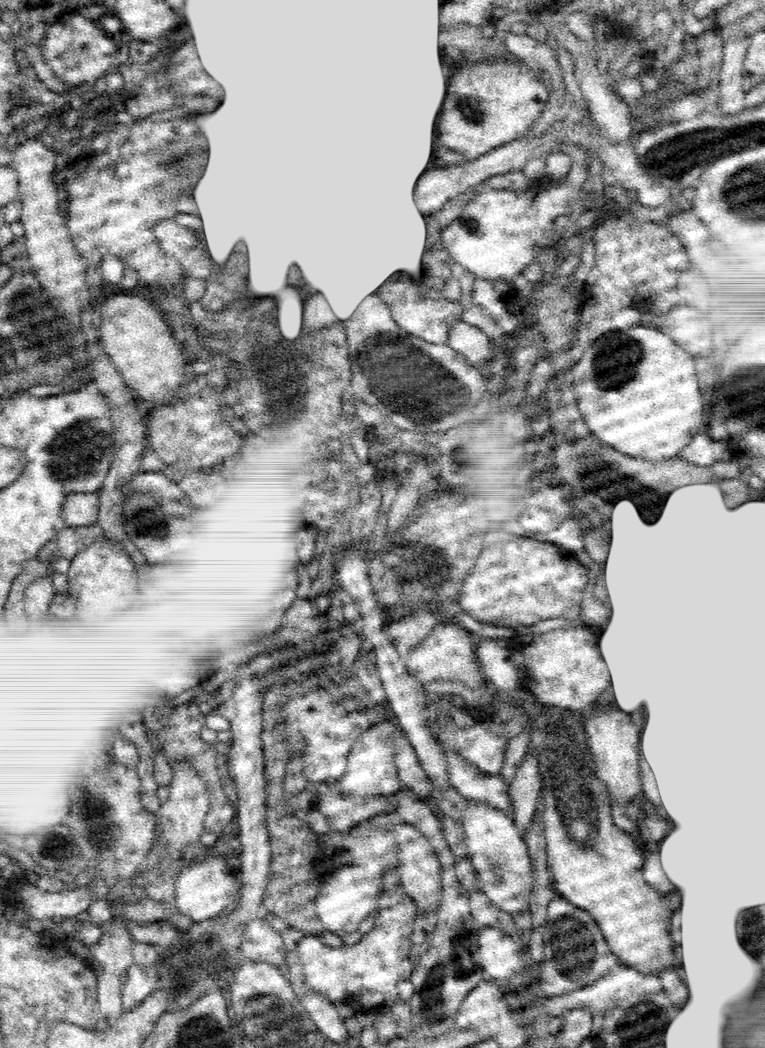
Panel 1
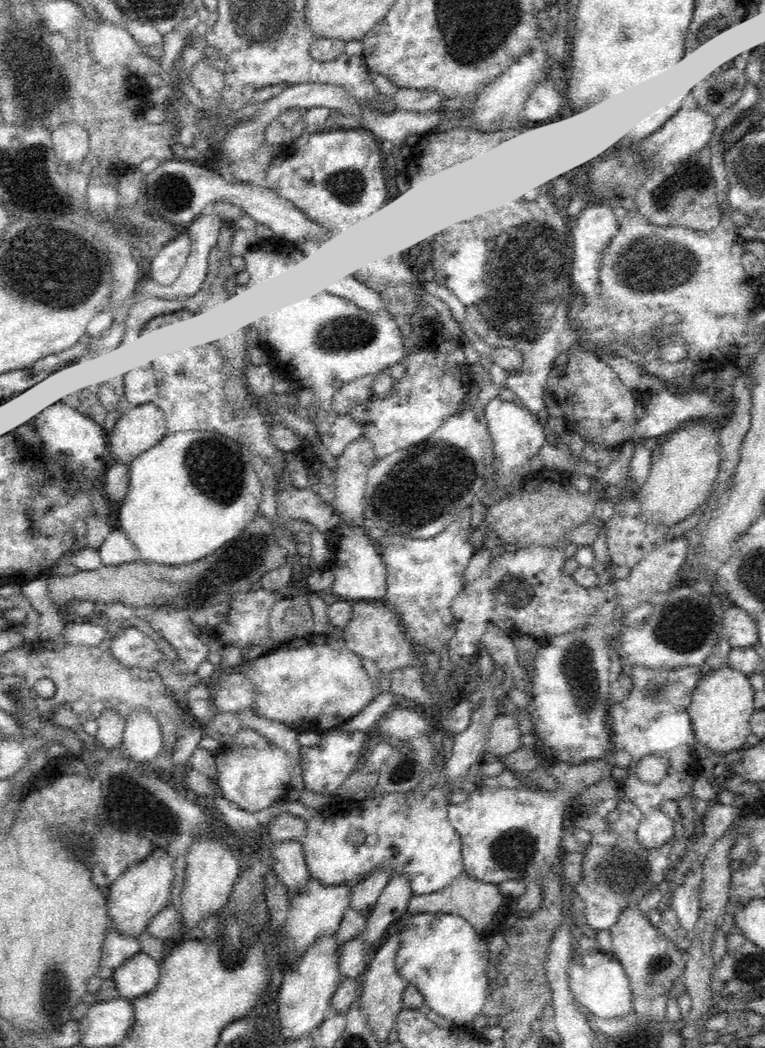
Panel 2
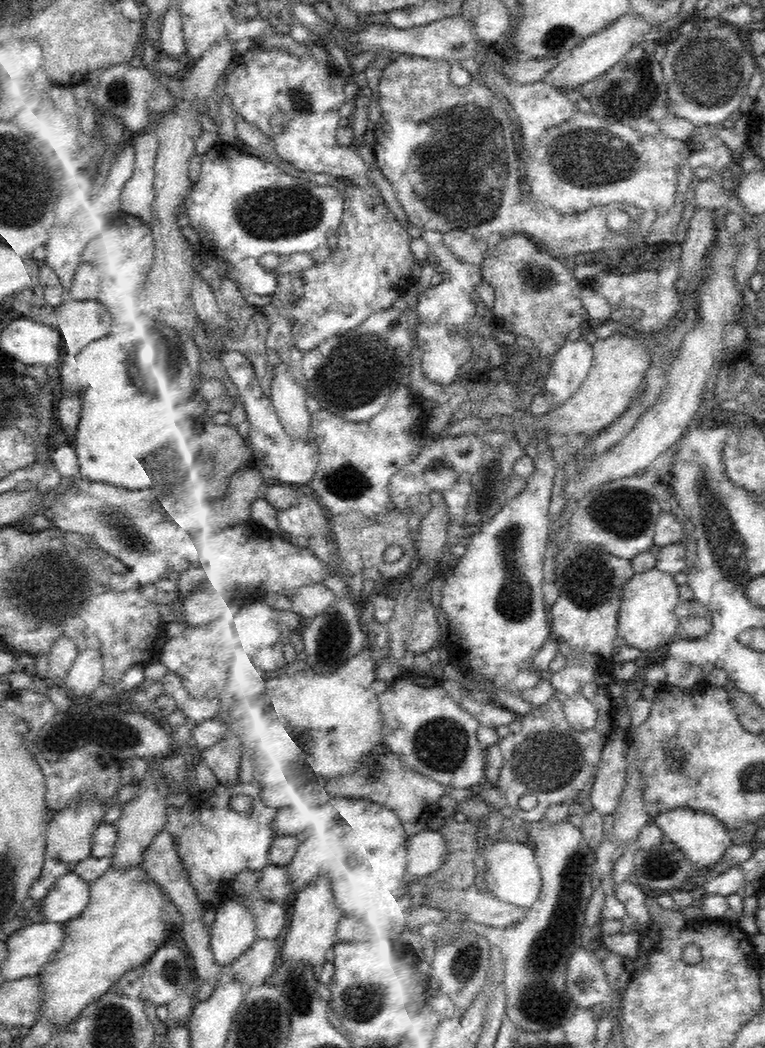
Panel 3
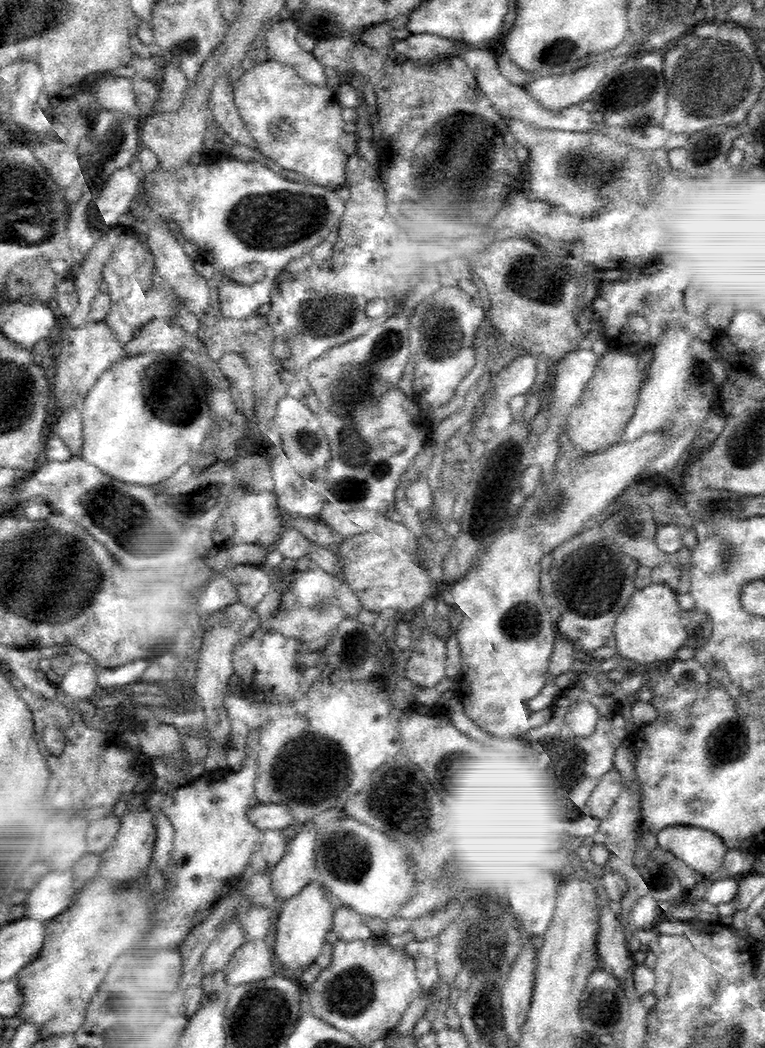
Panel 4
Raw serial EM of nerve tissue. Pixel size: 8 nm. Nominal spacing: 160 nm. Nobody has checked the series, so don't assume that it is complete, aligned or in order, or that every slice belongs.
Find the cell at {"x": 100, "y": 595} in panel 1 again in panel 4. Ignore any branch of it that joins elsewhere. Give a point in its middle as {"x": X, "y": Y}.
{"x": 650, "y": 630}

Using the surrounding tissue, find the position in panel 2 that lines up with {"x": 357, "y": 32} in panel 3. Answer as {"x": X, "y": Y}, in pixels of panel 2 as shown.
{"x": 394, "y": 111}

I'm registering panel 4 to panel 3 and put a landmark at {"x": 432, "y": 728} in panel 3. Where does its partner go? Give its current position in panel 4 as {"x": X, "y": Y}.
{"x": 451, "y": 757}

